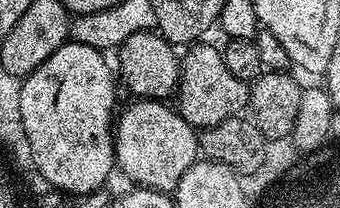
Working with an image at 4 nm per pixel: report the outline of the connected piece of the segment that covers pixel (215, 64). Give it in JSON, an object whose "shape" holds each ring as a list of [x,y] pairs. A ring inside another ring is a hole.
{"shape":[[[196,42],[183,53],[180,66],[180,86],[174,93],[180,116],[197,130],[218,126],[218,122],[233,119],[247,105],[249,85],[234,78],[226,70],[223,51],[208,42]]]}

